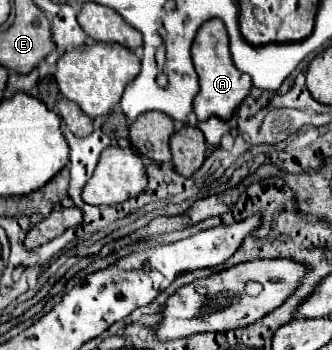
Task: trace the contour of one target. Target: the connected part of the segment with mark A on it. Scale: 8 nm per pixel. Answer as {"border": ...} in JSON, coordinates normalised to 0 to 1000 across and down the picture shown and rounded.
{"border":[[[630,54],[599,77],[587,117],[575,129],[575,163],[581,163],[587,203],[599,214],[599,249],[605,249],[593,277],[581,283],[581,317],[587,317],[593,340],[623,346],[636,329],[666,334],[666,340],[690,340],[702,329],[702,317],[726,300],[726,289],[750,271],[756,220],[726,209],[702,186],[696,151],[690,151],[684,89],[678,89],[666,54]]]}

